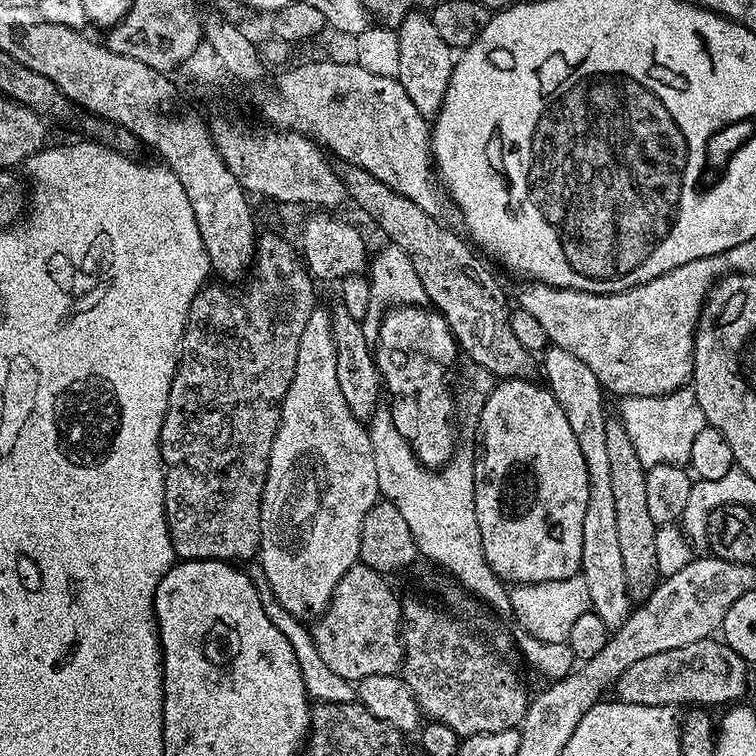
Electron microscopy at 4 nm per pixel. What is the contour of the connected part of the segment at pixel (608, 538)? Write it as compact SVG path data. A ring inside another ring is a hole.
M545 347L542 353L542 372L543 368L546 387L554 394L558 406L562 406L562 414L566 414L570 430L574 430L578 446L582 446L582 456L586 458L586 470L590 478L590 498L586 504L586 518L582 520L582 562L579 575L586 582L591 611L596 612L602 622L606 622L608 629L615 630L626 622L634 602L628 595L626 566L622 566L622 553L618 543L614 493L610 487L610 462L606 451L606 422L610 416L609 413L604 413L606 393L598 378L594 378L590 366L586 366L582 358L574 358L570 350Z

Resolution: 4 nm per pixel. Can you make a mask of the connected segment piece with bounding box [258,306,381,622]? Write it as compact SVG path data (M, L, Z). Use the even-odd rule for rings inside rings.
M317 306L312 309L309 320L306 321L306 330L302 330L302 338L298 342L298 362L294 366L294 378L290 382L290 390L286 390L286 398L282 402L280 411L280 425L274 438L274 446L270 450L268 473L262 494L262 510L260 511L260 551L258 566L266 574L266 582L274 594L274 598L291 616L301 622L319 618L328 609L332 601L334 590L338 582L342 582L342 574L350 570L360 559L360 535L362 522L366 522L366 514L381 499L378 486L378 469L374 466L374 446L370 442L370 434L365 421L354 418L346 398L342 398L342 390L338 386L338 354L334 348L334 334L332 333L332 314L326 307Z

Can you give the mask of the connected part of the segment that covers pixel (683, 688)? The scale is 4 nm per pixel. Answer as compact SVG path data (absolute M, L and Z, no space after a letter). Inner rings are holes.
M720 638L690 642L690 646L678 646L678 650L662 650L662 654L650 654L642 662L634 662L614 685L615 699L621 704L642 706L728 706L741 701L748 688L748 661L724 643Z

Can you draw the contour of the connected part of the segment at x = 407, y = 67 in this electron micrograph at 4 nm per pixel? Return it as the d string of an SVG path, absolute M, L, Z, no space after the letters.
M424 10L409 11L407 18L398 29L398 74L402 90L414 106L418 106L418 114L425 118L435 118L440 112L442 102L446 98L448 83L452 77L454 50L446 44L438 34L431 15Z

